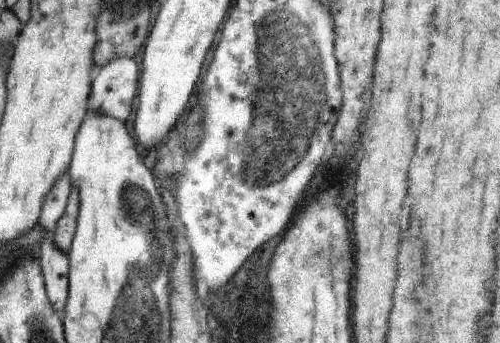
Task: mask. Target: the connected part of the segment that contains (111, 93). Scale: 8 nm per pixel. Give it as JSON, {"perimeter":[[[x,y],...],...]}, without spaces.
{"perimeter":[[[117,57],[109,65],[104,65],[96,70],[91,82],[88,109],[95,113],[103,113],[107,117],[113,117],[119,121],[126,122],[131,115],[133,97],[137,95],[137,79],[139,79],[138,63],[130,57]]]}

